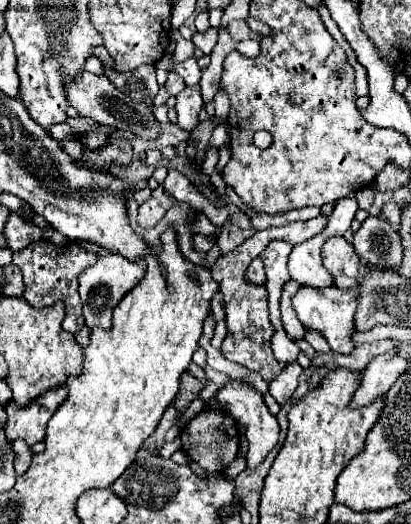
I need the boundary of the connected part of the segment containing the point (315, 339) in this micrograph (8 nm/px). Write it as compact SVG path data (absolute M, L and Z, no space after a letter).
M307 331L307 335L305 335L305 341L315 349L315 351L321 351L321 353L327 353L327 351L331 351L331 347L329 347L329 343L321 337L321 335L315 335L315 331Z

